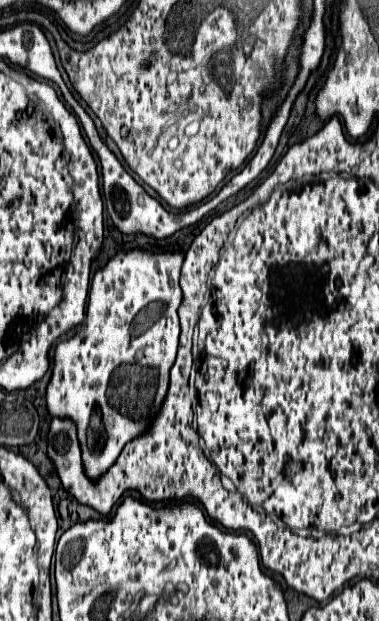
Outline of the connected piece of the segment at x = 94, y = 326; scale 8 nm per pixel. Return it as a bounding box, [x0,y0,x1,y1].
[47,248,183,480]

